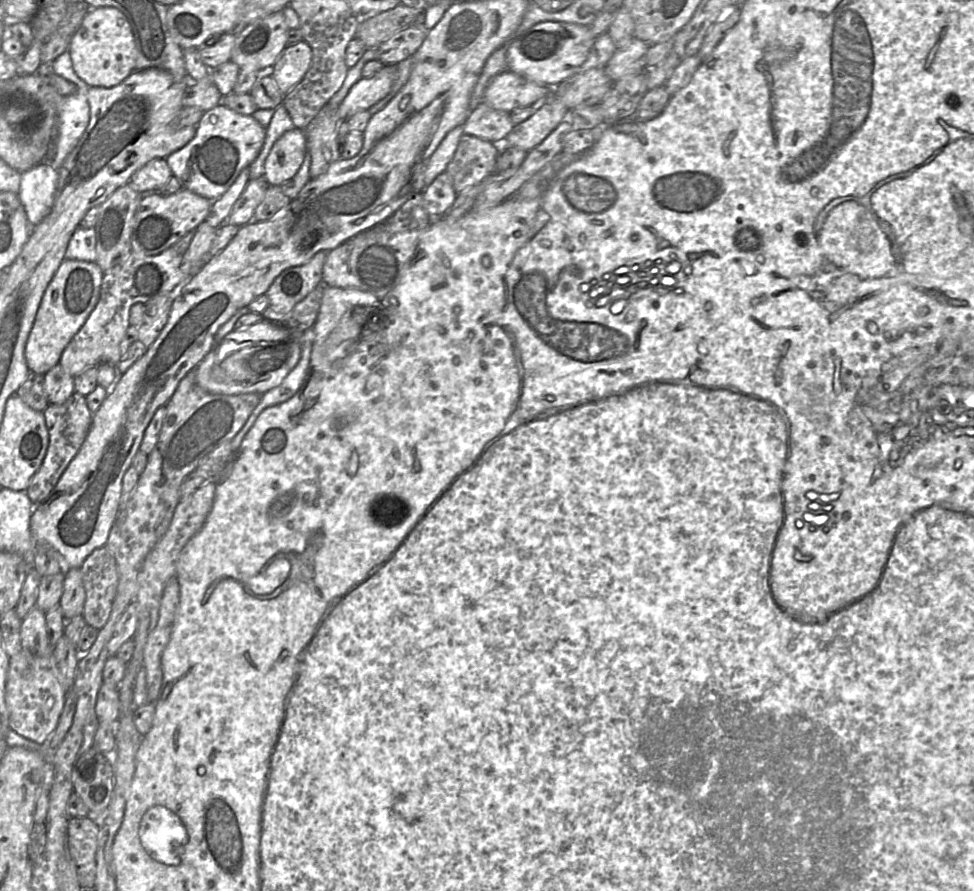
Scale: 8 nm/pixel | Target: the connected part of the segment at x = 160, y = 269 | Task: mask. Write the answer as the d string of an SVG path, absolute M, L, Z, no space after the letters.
M170 247L159 255L131 253L121 264L104 273L100 298L84 325L64 349L59 364L76 377L85 369L108 363L116 366L122 359L120 343L129 328L130 309L162 294L176 293L189 279L182 271L183 255Z

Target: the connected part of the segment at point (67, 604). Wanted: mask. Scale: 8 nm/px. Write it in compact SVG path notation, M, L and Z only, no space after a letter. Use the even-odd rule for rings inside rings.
M70 568L65 575L63 594L59 603L66 620L83 613L85 597L81 569Z

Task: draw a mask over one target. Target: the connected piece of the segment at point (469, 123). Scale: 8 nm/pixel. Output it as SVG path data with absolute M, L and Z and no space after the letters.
M482 102L464 123L464 133L502 145L513 130L510 112L496 110Z

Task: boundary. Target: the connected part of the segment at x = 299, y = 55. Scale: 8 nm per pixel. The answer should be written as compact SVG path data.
M305 41L287 45L270 73L285 96L305 77L312 63L312 49Z

